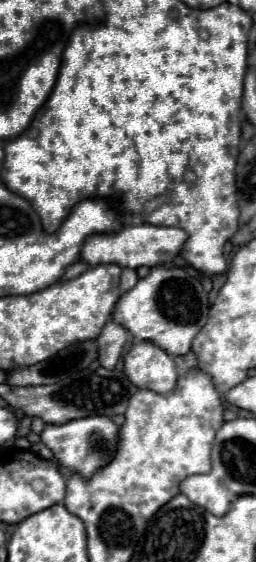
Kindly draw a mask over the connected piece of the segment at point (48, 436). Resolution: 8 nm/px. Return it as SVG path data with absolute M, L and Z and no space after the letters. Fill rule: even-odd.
M84 417L68 421L64 425L46 425L42 433L42 443L54 453L54 459L62 467L88 479L94 473L98 473L104 465L108 465L108 461L112 461L112 457L116 455L118 435L120 427L110 417Z

